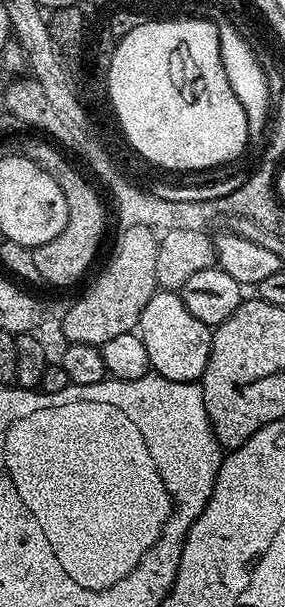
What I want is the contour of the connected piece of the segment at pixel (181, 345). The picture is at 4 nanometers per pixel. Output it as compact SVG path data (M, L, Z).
M158 291L143 307L139 332L143 347L147 347L149 367L160 377L172 381L200 382L207 367L213 334L210 326L204 325L184 305L180 292Z

